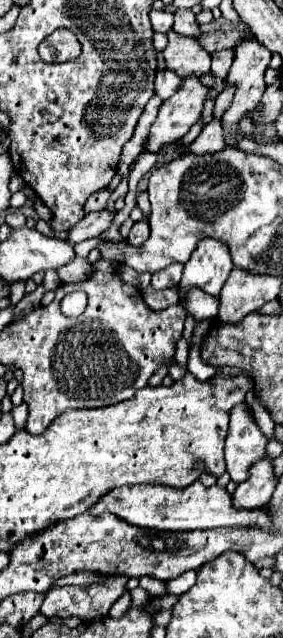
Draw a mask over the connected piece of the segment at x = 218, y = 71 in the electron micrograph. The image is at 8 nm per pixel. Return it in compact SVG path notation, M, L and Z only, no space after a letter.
M232 48L218 50L212 54L212 74L216 76L216 84L210 88L210 96L216 96L224 88L224 76L228 74L232 64Z

